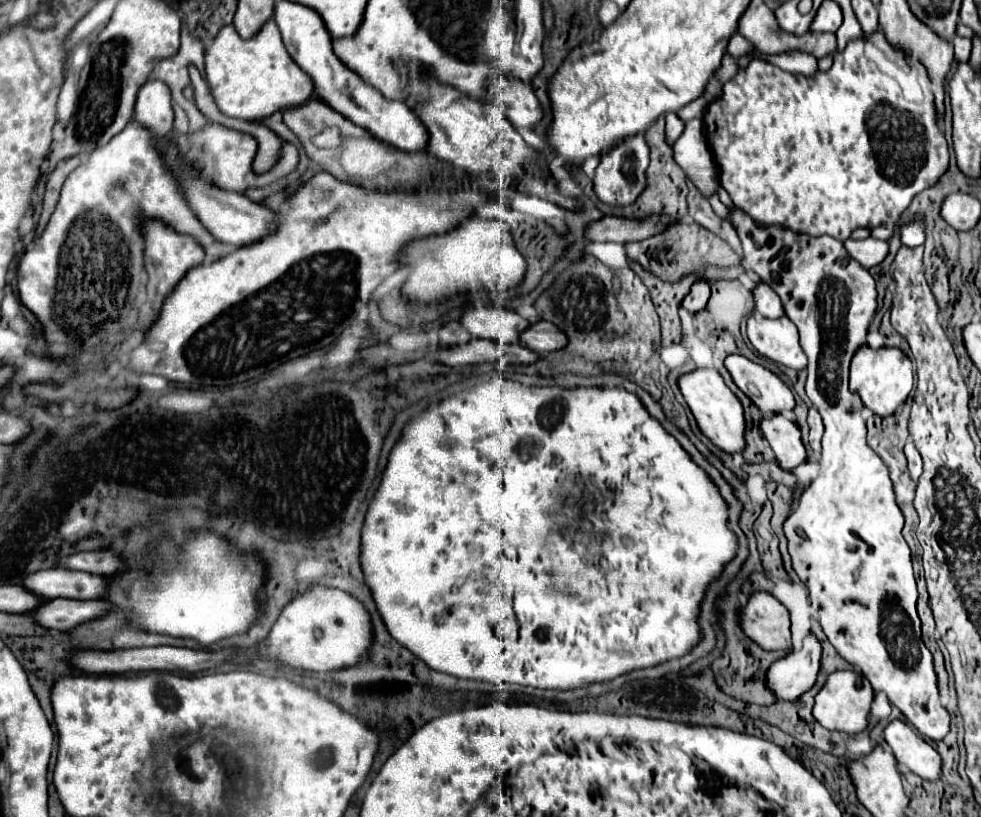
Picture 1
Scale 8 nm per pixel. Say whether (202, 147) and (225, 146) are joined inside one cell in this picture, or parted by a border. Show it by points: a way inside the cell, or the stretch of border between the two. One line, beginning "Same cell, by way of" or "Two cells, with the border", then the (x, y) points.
Same cell, by way of (213, 146)

